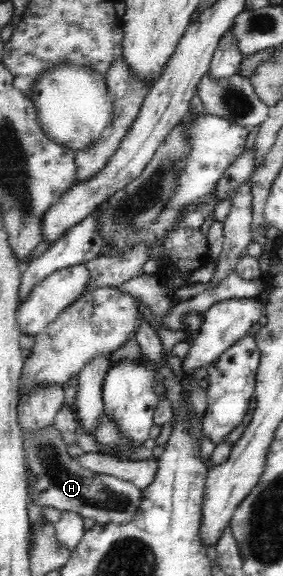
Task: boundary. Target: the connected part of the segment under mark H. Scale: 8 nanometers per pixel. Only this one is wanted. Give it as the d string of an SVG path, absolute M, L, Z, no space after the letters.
M54 424L23 432L23 439L26 467L37 475L33 499L39 508L53 507L61 512L76 512L83 520L93 519L97 524L130 523L141 509L139 507L139 500L142 498L141 489L135 487L130 481L113 477L113 475L96 474L79 466L79 462L67 454L64 438Z

